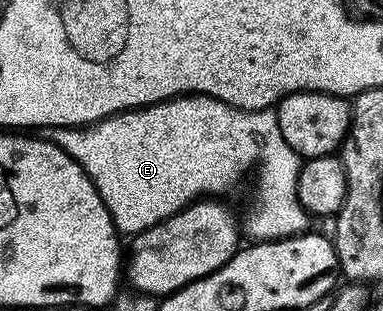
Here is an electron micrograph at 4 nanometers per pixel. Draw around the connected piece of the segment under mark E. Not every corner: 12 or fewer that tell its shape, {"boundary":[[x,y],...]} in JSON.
{"boundary":[[182,95],[53,127],[136,235],[249,168],[254,242],[298,237],[303,159],[272,108]]}

